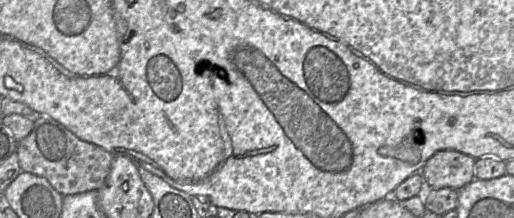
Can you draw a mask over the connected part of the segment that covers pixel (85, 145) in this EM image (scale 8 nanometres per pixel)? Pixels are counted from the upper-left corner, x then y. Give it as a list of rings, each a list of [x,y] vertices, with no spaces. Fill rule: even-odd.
[[[50,116],[33,121],[32,131],[17,143],[16,152],[23,172],[42,176],[62,196],[98,190],[110,173],[114,156],[102,147],[83,141]]]

